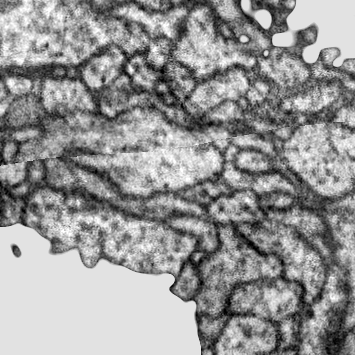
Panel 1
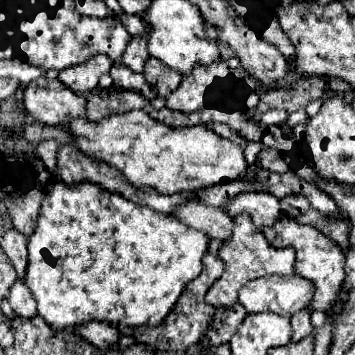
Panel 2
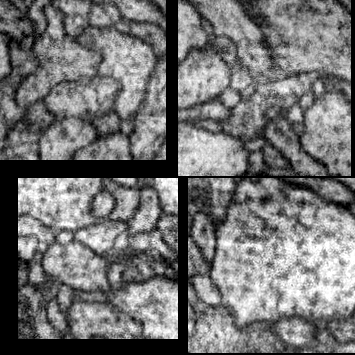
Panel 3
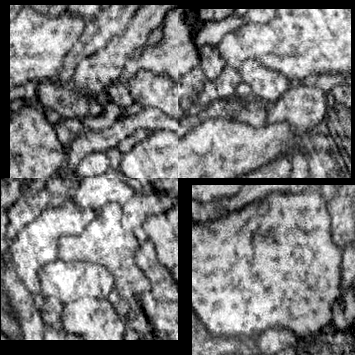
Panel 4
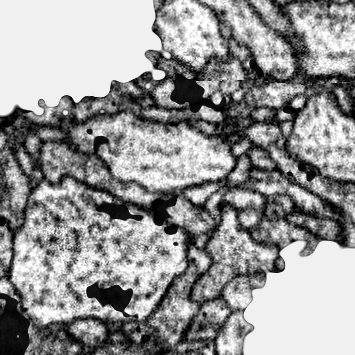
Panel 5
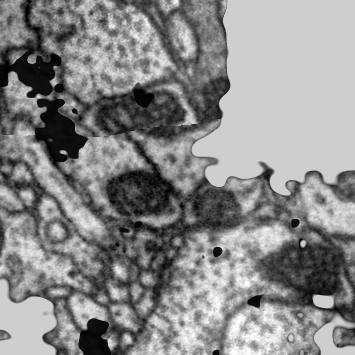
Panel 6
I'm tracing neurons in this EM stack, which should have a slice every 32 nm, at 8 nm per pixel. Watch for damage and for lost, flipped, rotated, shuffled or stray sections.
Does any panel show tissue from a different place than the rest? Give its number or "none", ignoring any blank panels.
6

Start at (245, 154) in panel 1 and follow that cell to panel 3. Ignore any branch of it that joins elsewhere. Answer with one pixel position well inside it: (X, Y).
(271, 159)

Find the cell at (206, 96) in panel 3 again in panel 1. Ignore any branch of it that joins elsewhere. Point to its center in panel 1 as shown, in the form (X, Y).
(232, 85)

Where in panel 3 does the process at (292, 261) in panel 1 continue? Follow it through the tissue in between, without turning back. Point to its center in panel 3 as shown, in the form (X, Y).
(130, 62)

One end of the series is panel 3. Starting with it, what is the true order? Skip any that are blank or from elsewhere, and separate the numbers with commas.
3, 5, 2, 4, 1

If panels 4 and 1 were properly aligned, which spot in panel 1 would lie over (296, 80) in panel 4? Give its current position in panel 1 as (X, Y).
(71, 70)

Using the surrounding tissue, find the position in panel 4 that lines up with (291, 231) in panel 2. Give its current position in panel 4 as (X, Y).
(64, 216)

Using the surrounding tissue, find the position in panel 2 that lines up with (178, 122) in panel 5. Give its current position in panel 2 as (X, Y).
(193, 124)

